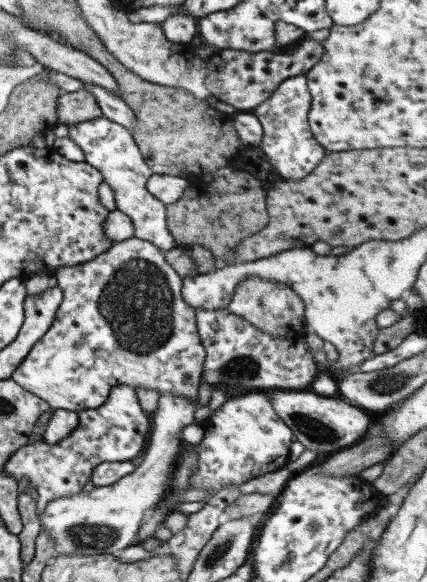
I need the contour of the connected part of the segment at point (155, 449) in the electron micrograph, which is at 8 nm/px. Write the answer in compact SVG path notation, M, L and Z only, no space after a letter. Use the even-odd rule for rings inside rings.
M165 393L161 395L157 408L151 418L151 429L148 435L148 443L143 452L142 463L130 474L122 477L116 483L104 487L95 487L91 492L81 491L76 495L53 499L39 516L43 529L47 529L56 540L56 551L53 557L59 555L100 555L112 554L120 549L126 549L134 545L137 533L142 525L144 514L149 509L158 506L167 494L172 491L173 472L177 467L177 459L180 453L181 432L186 425L195 422L194 412L198 409L197 399L187 399L181 395Z

